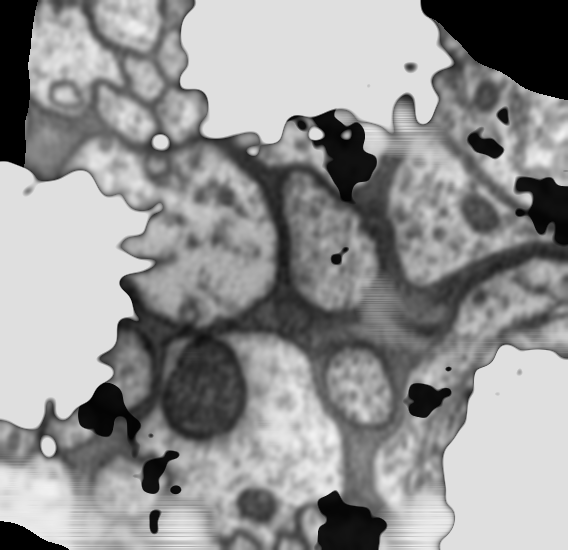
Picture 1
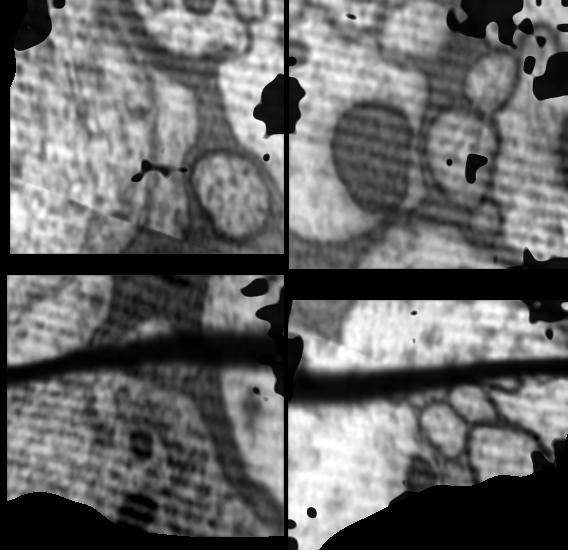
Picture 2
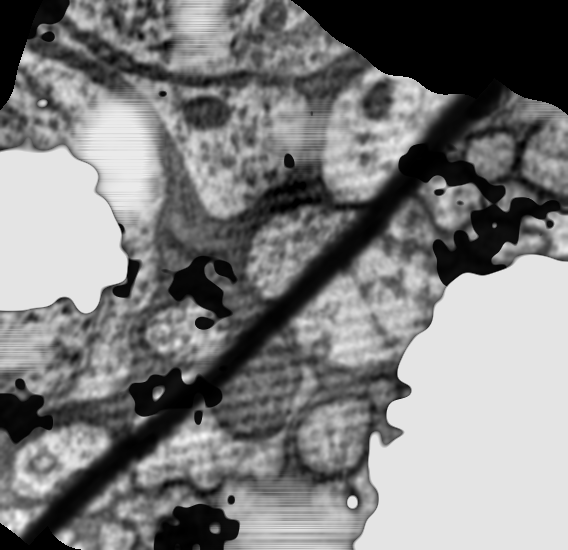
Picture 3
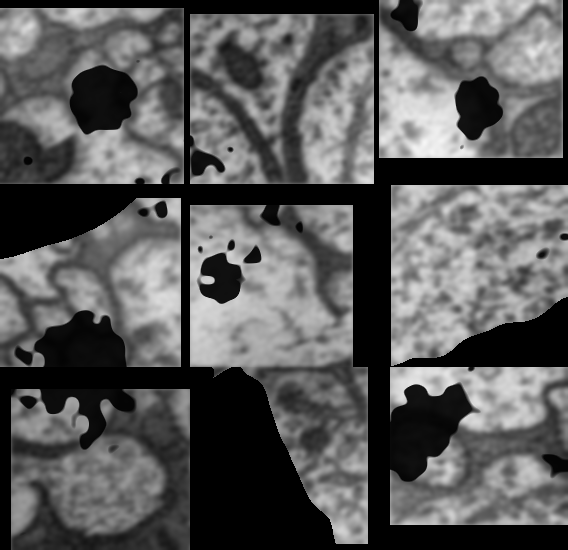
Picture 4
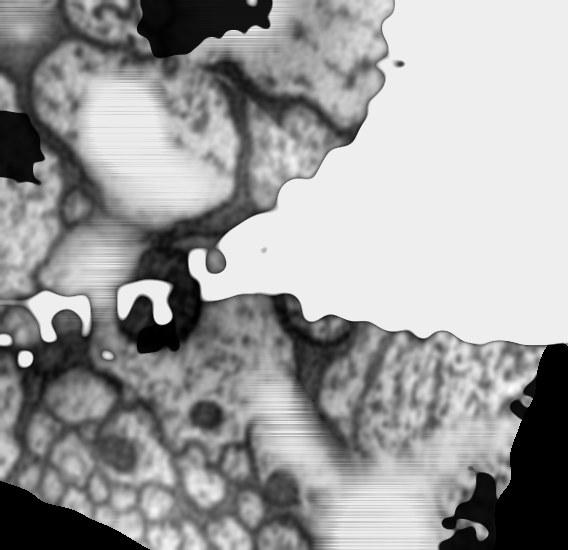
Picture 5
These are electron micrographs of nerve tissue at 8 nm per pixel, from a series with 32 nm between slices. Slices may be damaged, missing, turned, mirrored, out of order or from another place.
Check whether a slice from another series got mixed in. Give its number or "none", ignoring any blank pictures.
none

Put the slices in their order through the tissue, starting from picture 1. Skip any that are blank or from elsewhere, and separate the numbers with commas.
1, 3, 2, 5, 4

